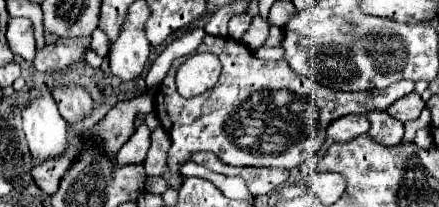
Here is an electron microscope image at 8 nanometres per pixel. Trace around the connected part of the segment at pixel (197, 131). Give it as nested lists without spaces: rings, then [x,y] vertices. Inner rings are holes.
[[[206,35],[196,53],[218,55],[222,63],[218,83],[198,97],[182,97],[174,85],[174,71],[182,63],[182,59],[176,59],[154,97],[156,115],[172,139],[168,151],[168,167],[172,171],[178,171],[178,163],[190,159],[198,149],[212,151],[222,163],[234,167],[294,169],[322,149],[326,129],[332,121],[350,113],[384,111],[414,91],[414,83],[410,81],[370,93],[334,91],[294,73],[286,61],[258,59],[244,43],[232,37]]]

